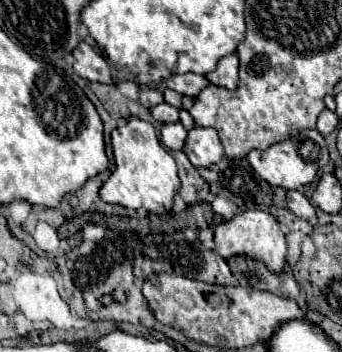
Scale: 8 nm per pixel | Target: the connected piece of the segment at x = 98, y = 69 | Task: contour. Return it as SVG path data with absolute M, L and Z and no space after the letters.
M81 41L75 49L73 49L73 57L75 57L75 73L87 81L97 81L97 83L105 83L105 85L117 85L117 81L111 75L111 67L109 63L97 55L93 51L91 45L87 45L85 41Z

